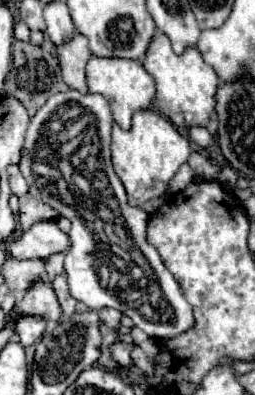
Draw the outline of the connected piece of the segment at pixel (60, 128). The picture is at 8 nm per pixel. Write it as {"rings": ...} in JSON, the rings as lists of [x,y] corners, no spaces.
{"rings":[[[75,89],[57,93],[31,117],[19,167],[29,183],[29,193],[57,209],[61,217],[67,217],[73,223],[69,231],[71,249],[65,257],[65,273],[69,279],[71,295],[77,301],[83,301],[89,309],[113,307],[121,311],[153,339],[175,337],[177,333],[183,333],[183,329],[191,327],[193,311],[181,295],[177,281],[165,269],[159,253],[151,245],[147,245],[145,229],[149,215],[143,209],[131,207],[127,203],[123,183],[119,181],[111,165],[111,125],[113,119],[105,97],[91,93],[83,95]]]}

